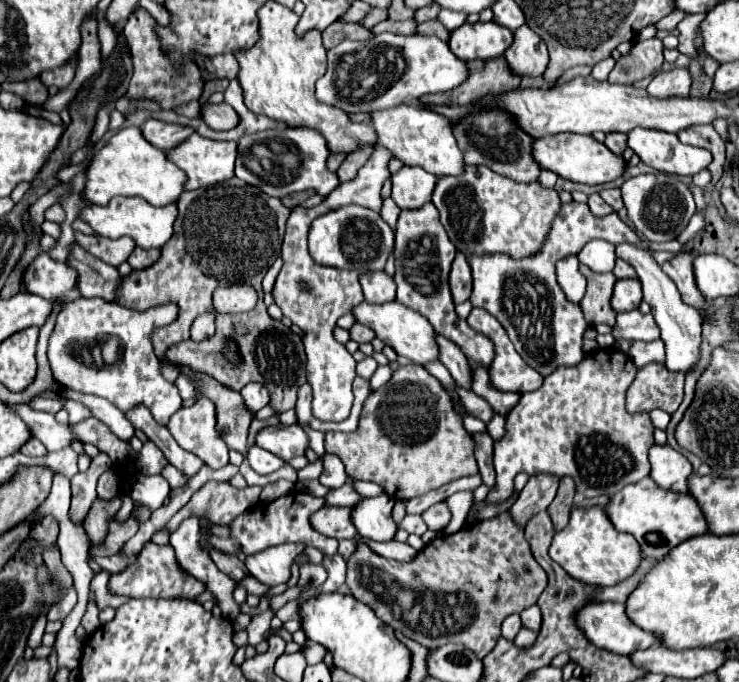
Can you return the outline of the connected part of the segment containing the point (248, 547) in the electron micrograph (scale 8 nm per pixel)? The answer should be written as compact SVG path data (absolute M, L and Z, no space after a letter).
M299 490L299 492L291 492L287 496L281 496L269 504L257 504L231 522L231 538L223 540L223 538L211 536L211 544L229 554L235 554L237 548L241 548L245 554L255 554L267 546L285 544L285 542L305 544L305 546L313 544L313 546L321 546L323 552L329 552L331 546L323 538L319 538L317 532L311 530L311 522L307 516L307 510L311 510L311 500L325 500L325 498L315 498L315 496Z

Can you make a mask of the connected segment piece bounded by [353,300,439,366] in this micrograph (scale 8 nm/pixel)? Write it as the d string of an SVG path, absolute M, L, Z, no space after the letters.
M393 300L389 304L363 302L361 306L357 306L353 310L353 314L359 324L373 328L377 338L381 338L387 346L391 346L397 352L397 356L405 356L413 364L421 364L421 366L439 360L439 344L437 344L435 328L429 324L429 320L425 320L425 316L421 316L419 312L413 312L411 308L405 308L397 300Z

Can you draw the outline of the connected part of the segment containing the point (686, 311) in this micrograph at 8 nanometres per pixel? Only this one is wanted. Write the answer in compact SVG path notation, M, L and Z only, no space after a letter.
M617 244L615 254L617 254L619 258L623 258L625 262L629 262L629 264L635 268L637 278L639 278L641 284L643 284L643 300L651 306L653 316L655 316L655 322L657 322L657 326L661 328L661 340L665 342L665 348L667 348L665 366L671 368L671 370L687 372L687 370L695 364L695 360L697 360L697 356L699 356L701 322L703 322L701 314L699 314L693 306L685 304L685 302L681 300L681 296L679 296L675 284L673 284L673 280L669 280L669 276L663 274L661 266L649 256L649 252L637 248L637 246L633 246L633 244Z

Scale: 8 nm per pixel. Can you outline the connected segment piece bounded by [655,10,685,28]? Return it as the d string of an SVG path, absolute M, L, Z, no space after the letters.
M675 10L675 12L671 12L671 14L667 14L665 18L661 18L655 26L665 26L665 28L675 28L681 20L683 20L683 16L685 16L685 12L681 12L681 10Z

